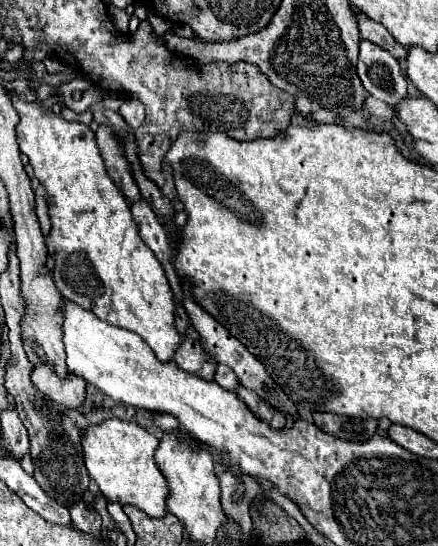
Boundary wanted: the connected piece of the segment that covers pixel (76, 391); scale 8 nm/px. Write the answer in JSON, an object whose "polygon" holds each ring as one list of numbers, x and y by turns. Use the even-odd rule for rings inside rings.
{"polygon":[[51,364,37,366,31,374,31,382,43,396,47,396,55,404,61,404,69,410,79,408,85,400,87,382,83,378,77,378,77,376,71,376,69,380,55,378]]}

